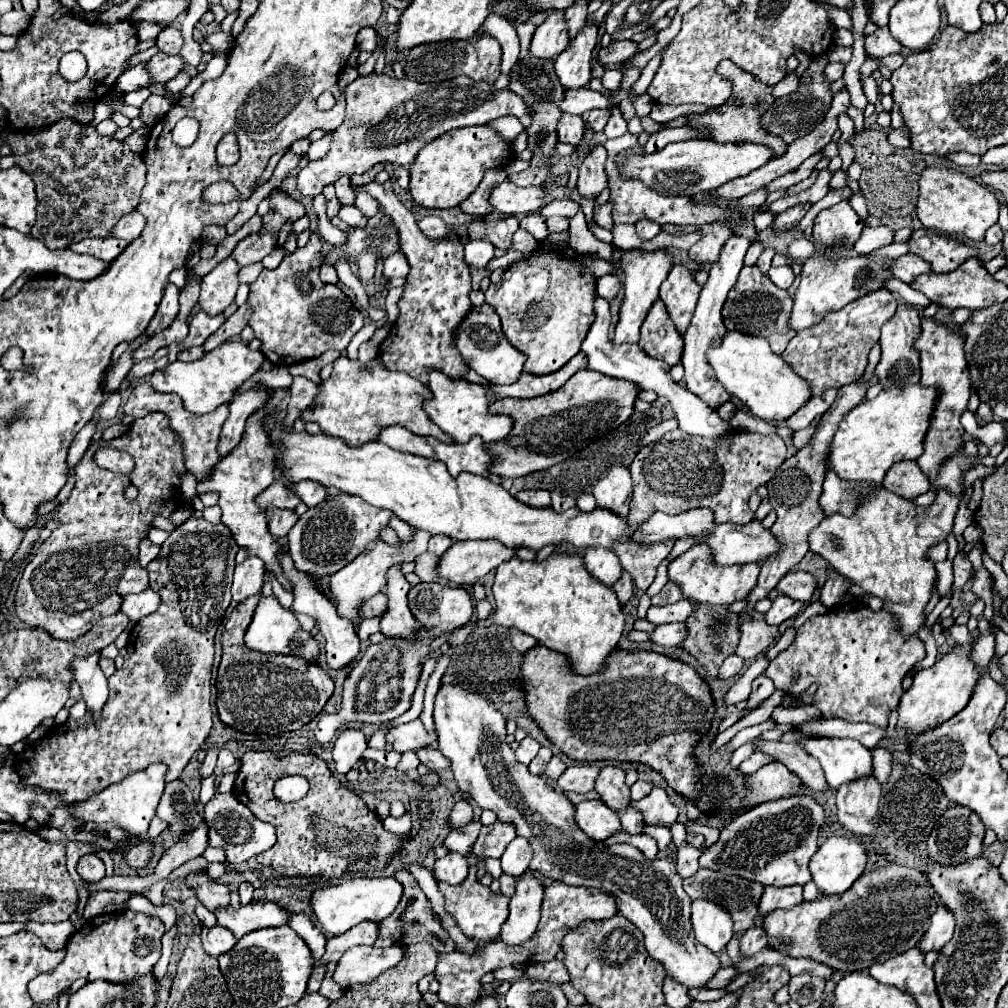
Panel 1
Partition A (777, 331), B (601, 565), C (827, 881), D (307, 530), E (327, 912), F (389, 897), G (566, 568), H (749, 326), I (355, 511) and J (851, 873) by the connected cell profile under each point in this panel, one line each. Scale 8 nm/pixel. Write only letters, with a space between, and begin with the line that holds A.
A H
B
C J
D I
E F
G

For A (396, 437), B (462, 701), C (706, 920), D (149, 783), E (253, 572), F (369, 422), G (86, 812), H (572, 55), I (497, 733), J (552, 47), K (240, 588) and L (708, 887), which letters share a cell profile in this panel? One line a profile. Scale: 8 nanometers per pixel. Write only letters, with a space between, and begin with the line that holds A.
A
B I
C
D G
E K
F
H
J
L

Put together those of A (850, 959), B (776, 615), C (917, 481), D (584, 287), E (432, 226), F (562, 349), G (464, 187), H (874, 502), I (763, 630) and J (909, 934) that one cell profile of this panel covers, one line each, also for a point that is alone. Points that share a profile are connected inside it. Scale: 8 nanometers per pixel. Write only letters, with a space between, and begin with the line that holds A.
A J
B
C
D F
E
G
H
I

